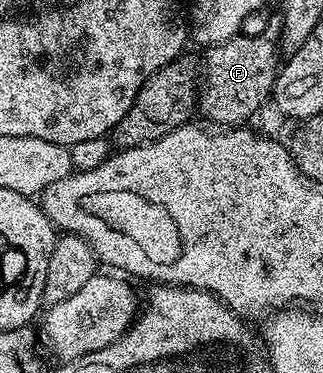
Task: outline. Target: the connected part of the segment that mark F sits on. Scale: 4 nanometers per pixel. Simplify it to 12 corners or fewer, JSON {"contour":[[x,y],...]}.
{"contour":[[274,31],[210,45],[197,108],[243,126],[281,67]]}

